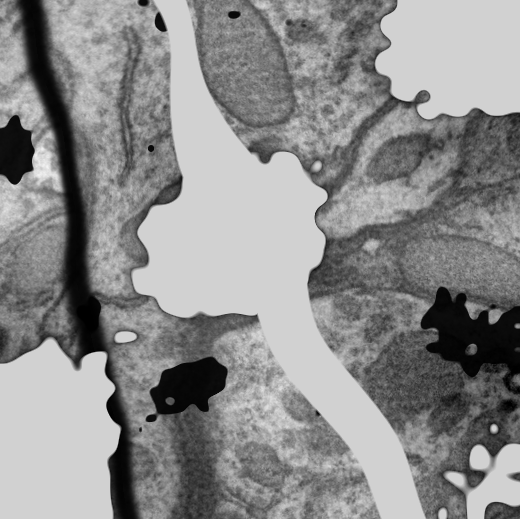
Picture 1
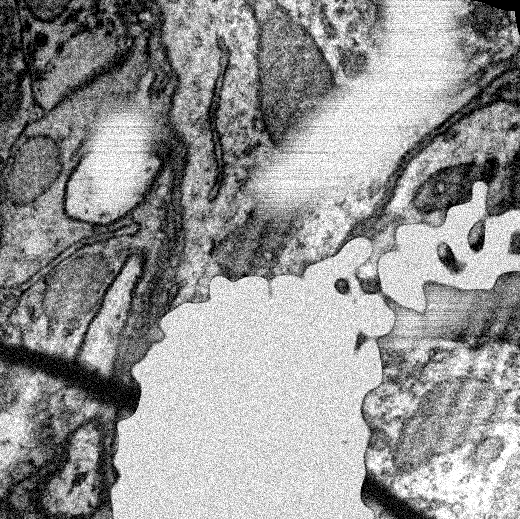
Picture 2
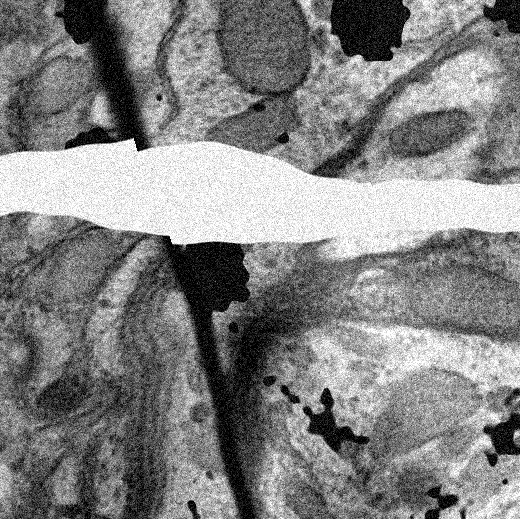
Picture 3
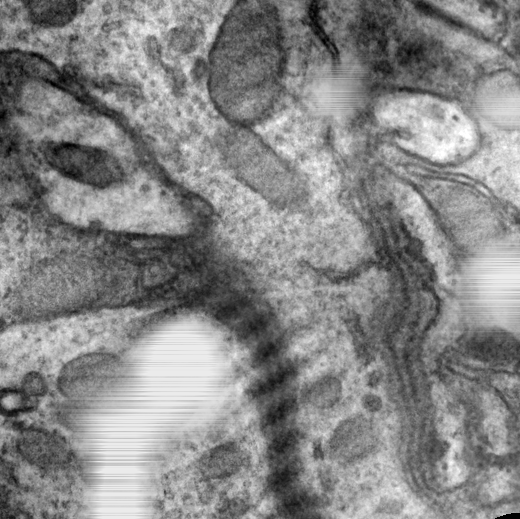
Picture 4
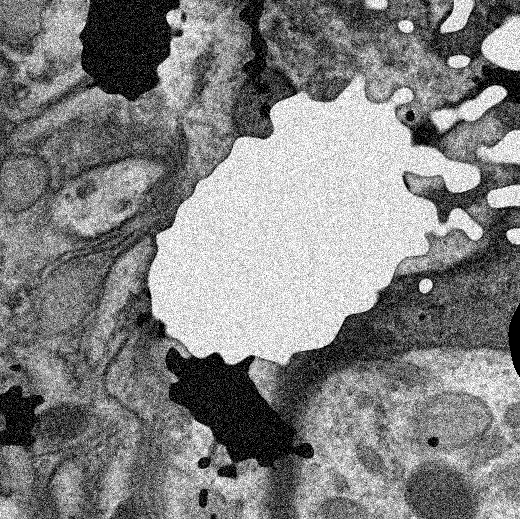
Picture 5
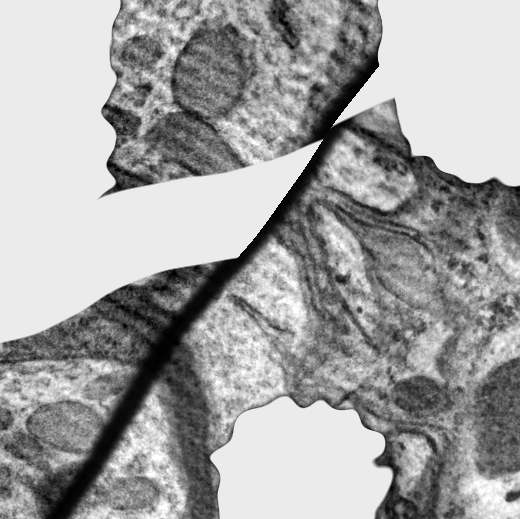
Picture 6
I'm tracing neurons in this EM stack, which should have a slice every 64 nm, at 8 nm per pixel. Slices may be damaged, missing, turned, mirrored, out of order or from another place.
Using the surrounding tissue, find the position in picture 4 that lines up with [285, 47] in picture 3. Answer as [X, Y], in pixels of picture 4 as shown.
[231, 73]

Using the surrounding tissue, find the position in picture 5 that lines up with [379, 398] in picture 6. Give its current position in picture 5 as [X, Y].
[104, 420]

